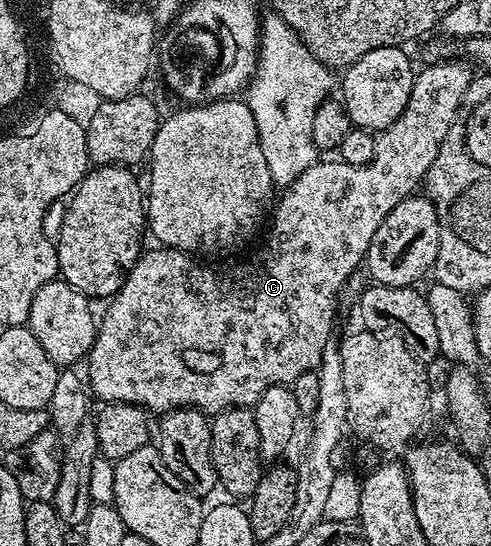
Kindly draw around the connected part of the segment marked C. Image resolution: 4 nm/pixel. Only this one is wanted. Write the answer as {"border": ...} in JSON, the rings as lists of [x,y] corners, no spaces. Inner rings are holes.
{"border":[[[435,61],[429,67],[419,68],[418,74],[413,78],[412,88],[410,89],[410,101],[407,109],[390,125],[385,131],[379,132],[376,140],[376,156],[370,165],[355,167],[346,165],[339,161],[324,163],[317,161],[306,169],[306,173],[299,175],[290,186],[283,188],[284,195],[275,200],[274,206],[270,211],[270,222],[267,224],[268,236],[264,239],[264,244],[253,253],[252,259],[245,263],[240,263],[237,267],[232,267],[229,271],[215,271],[212,267],[203,267],[199,263],[199,258],[193,257],[187,251],[175,251],[172,247],[163,245],[157,246],[157,251],[145,250],[140,259],[130,269],[126,281],[120,286],[120,292],[112,296],[108,307],[98,319],[96,329],[96,340],[88,351],[86,364],[86,382],[91,394],[102,399],[105,404],[109,403],[133,403],[149,412],[160,411],[167,413],[176,410],[177,407],[197,407],[199,411],[205,413],[215,413],[225,411],[231,407],[255,408],[256,403],[266,393],[266,389],[277,385],[290,385],[302,373],[314,371],[322,361],[322,349],[326,349],[328,343],[333,342],[332,322],[336,319],[336,298],[340,295],[340,290],[344,287],[344,282],[356,271],[356,266],[365,262],[370,241],[374,241],[374,233],[378,233],[378,225],[386,221],[386,213],[398,205],[398,201],[408,198],[423,184],[424,174],[434,165],[434,157],[438,157],[438,149],[450,133],[453,123],[457,122],[456,115],[464,103],[466,89],[472,83],[474,71],[467,62],[456,63],[457,61]]]}

